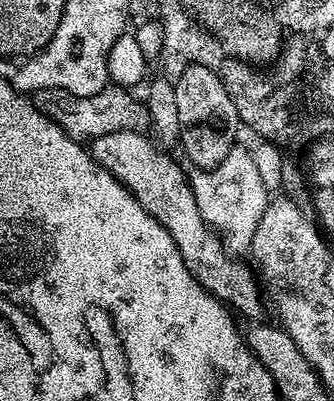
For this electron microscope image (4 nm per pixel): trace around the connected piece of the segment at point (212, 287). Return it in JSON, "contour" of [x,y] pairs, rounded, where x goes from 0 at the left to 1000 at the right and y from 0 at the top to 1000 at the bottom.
{"contour":[[[362,322],[359,327],[335,327],[323,337],[278,344],[266,354],[263,369],[281,404],[323,424],[488,561],[503,576],[503,586],[515,586],[515,596],[527,606],[539,636],[554,646],[560,666],[572,671],[584,691],[593,693],[593,703],[626,731],[650,741],[656,751],[686,756],[704,773],[713,768],[731,788],[760,791],[749,796],[781,793],[772,788],[784,781],[790,731],[778,718],[778,701],[763,673],[746,658],[740,658],[743,663],[722,661],[719,653],[698,651],[686,641],[692,633],[683,628],[668,594],[644,574],[632,571],[617,549],[599,536],[572,444],[566,439],[557,444],[554,426],[497,384],[506,379],[494,369],[476,367],[446,339],[440,339],[443,344],[437,339],[434,329],[407,322]]]}

